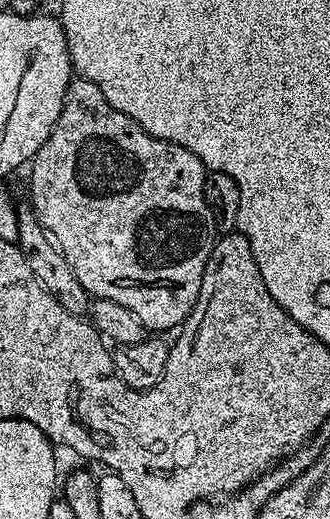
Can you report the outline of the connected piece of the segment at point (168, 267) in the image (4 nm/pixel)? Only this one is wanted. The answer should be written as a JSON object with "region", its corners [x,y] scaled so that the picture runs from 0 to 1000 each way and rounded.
{"region":[[[239,146],[221,148],[218,158],[194,173],[194,198],[188,216],[170,222],[164,247],[145,254],[139,277],[115,285],[115,293],[91,314],[97,326],[97,397],[109,420],[145,441],[148,455],[158,457],[170,476],[188,486],[200,509],[236,532],[236,547],[267,561],[279,574],[318,574],[345,578],[345,586],[370,586],[430,617],[430,624],[452,638],[497,640],[485,636],[530,638],[558,618],[570,615],[570,605],[588,593],[600,578],[600,563],[612,555],[612,532],[624,509],[636,501],[636,486],[648,478],[661,457],[655,445],[655,420],[642,414],[642,405],[630,399],[630,382],[618,376],[618,335],[624,322],[588,293],[552,285],[524,274],[506,274],[488,266],[455,262],[412,233],[345,208],[321,185],[309,185],[309,170],[273,154]]]}

